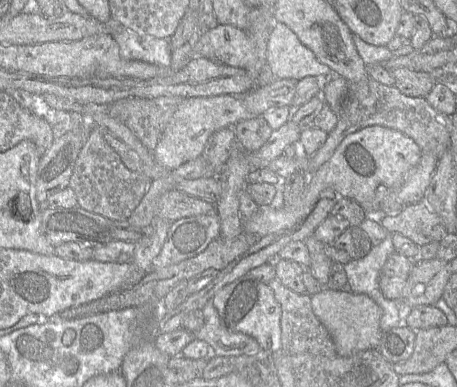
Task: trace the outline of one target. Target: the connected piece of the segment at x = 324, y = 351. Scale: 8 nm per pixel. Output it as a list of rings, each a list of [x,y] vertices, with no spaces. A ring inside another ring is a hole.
[[[277,278],[269,281],[275,299],[281,307],[281,350],[289,354],[311,354],[334,358],[338,354],[336,346],[326,327],[315,316],[311,307],[311,295],[296,293],[285,287]]]

